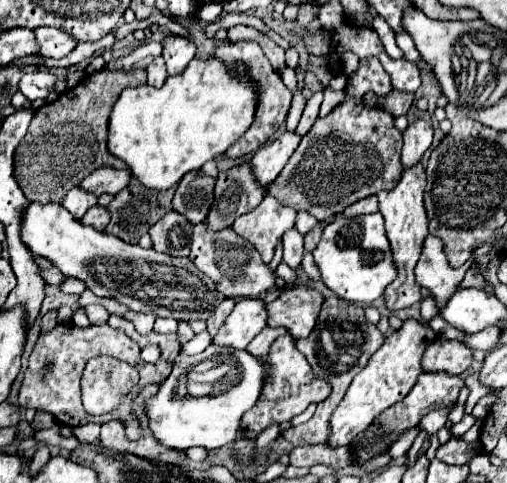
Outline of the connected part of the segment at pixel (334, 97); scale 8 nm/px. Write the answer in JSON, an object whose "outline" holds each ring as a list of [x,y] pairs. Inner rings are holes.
{"outline":[[[325,89],[325,97],[323,97],[323,103],[321,103],[321,111],[319,111],[319,117],[325,117],[329,115],[339,103],[343,103],[347,97],[347,91],[333,91],[333,89]]]}

